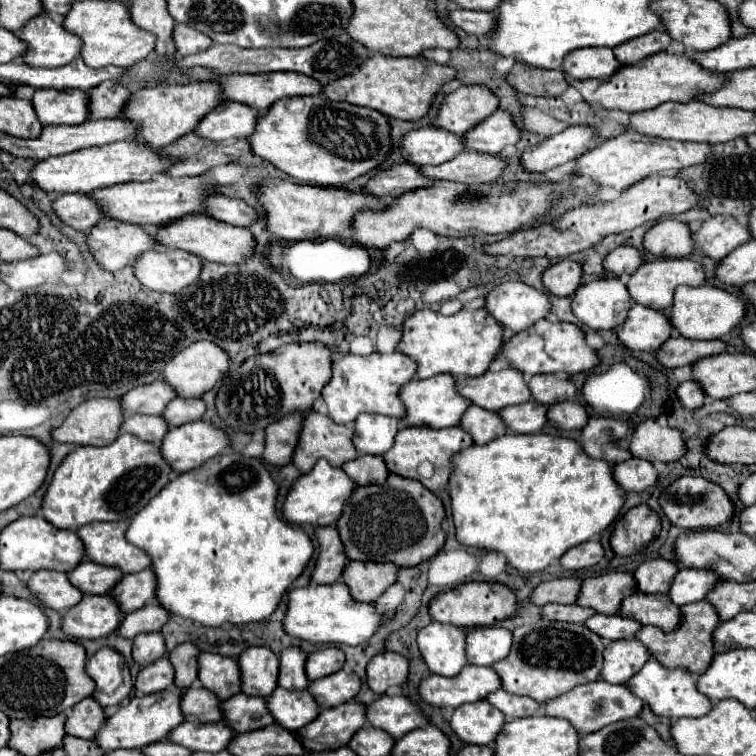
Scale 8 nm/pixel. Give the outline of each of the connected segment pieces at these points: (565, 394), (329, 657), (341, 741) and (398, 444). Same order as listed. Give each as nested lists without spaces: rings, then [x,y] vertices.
[[[553,373],[533,375],[529,381],[529,389],[533,393],[533,399],[543,405],[553,405],[563,399],[575,399],[577,387],[569,379],[559,379]]]
[[[325,647],[307,657],[307,677],[311,681],[327,677],[335,671],[339,671],[345,663],[345,653],[339,647]]]
[[[347,701],[339,707],[331,707],[331,711],[321,711],[313,723],[299,729],[299,739],[303,739],[309,751],[343,747],[351,741],[355,731],[367,723],[365,709],[367,707],[357,701]]]
[[[403,427],[395,437],[395,445],[383,455],[391,473],[407,479],[421,481],[429,491],[439,493],[447,487],[449,477],[453,473],[453,457],[465,447],[471,447],[471,435],[461,427],[447,427],[447,429],[431,429],[431,427]]]

